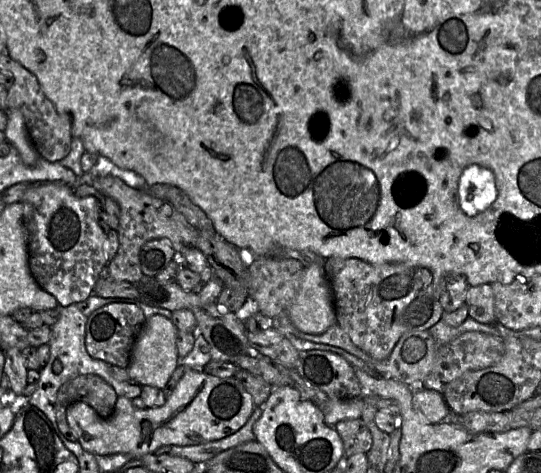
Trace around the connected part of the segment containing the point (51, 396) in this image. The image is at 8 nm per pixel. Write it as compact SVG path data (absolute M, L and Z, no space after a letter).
M73 303L66 307L60 306L60 315L58 320L51 326L50 358L46 365L41 367L40 376L37 380L37 388L35 392L27 399L32 405L43 411L51 421L54 429L59 429L55 403L59 388L69 379L80 374L94 374L103 378L110 384L119 396L129 399L135 399L140 396L142 386L140 384L132 384L126 381L116 379L112 374L111 365L105 361L93 358L89 355L85 346L85 327L88 316L84 315L77 303Z

